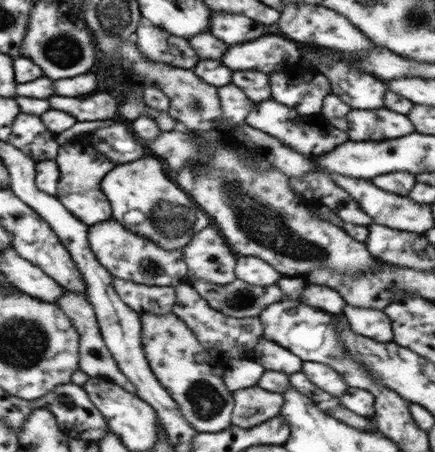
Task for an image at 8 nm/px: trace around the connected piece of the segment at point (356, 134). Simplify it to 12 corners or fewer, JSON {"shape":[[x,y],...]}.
{"shape":[[352,110],[352,140],[388,140],[414,130],[406,115]]}

